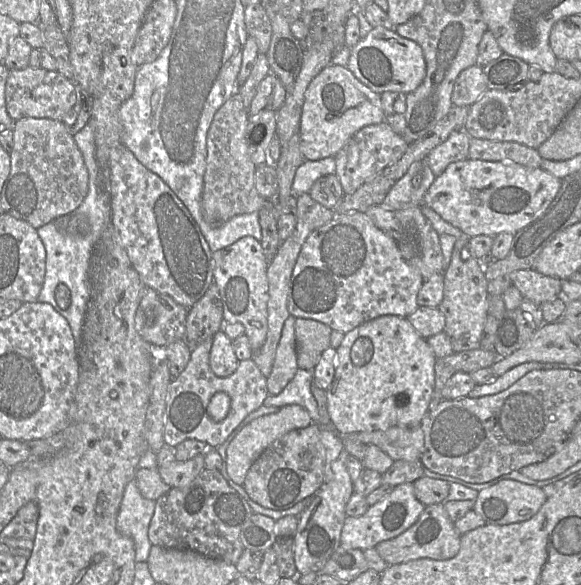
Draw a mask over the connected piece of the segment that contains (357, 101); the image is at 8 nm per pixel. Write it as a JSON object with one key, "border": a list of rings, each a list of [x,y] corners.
{"border":[[[328,65],[309,84],[300,121],[300,150],[308,161],[335,157],[362,128],[385,121],[381,96],[361,83],[347,67]]]}

